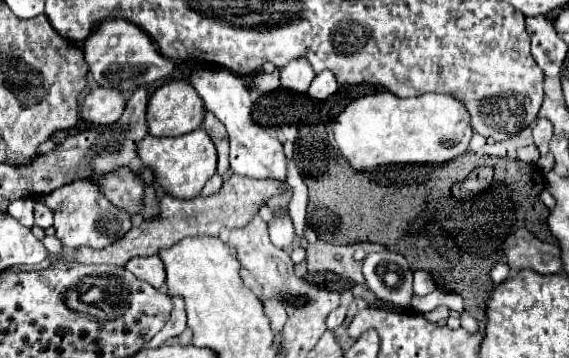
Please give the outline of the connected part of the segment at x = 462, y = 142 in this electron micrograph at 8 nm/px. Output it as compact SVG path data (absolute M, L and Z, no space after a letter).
M392 92L368 94L344 108L334 120L336 124L336 144L342 156L356 170L368 170L386 164L440 164L448 162L468 150L472 128L470 114L462 104L446 94L422 94L418 98L398 98Z

